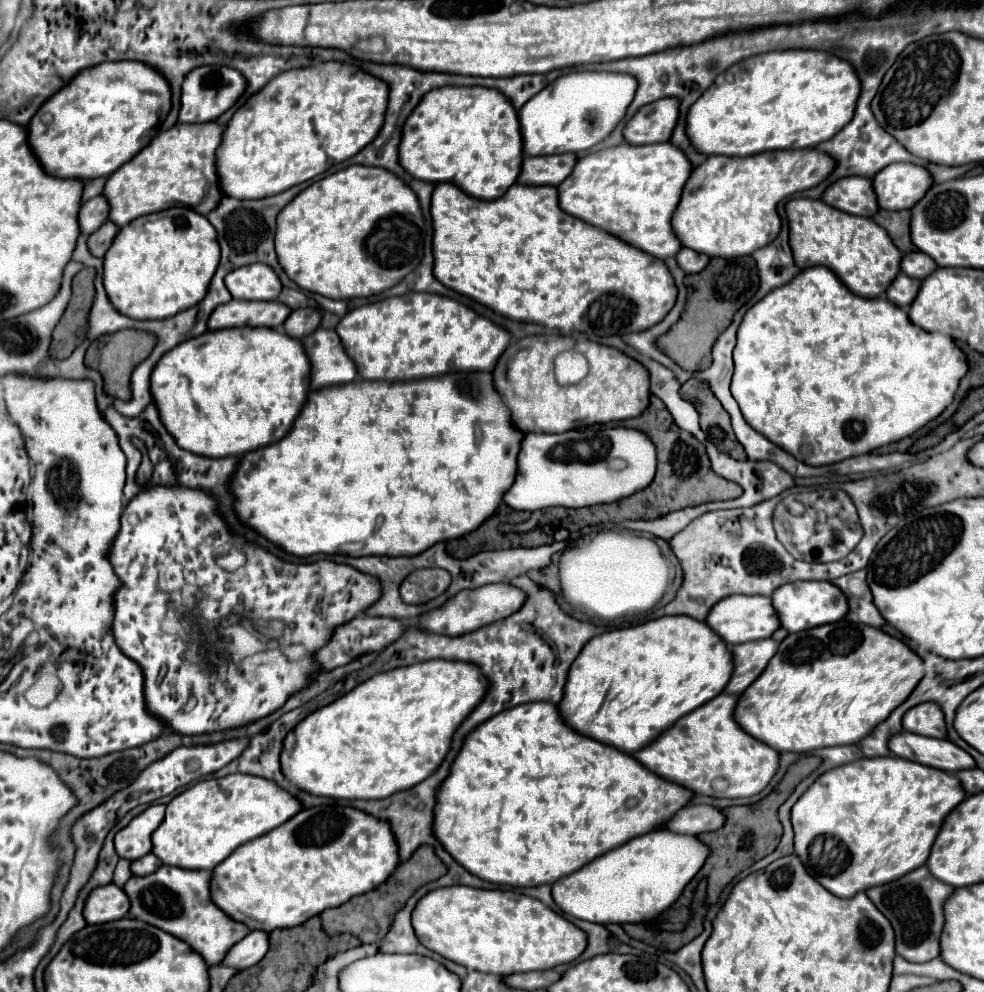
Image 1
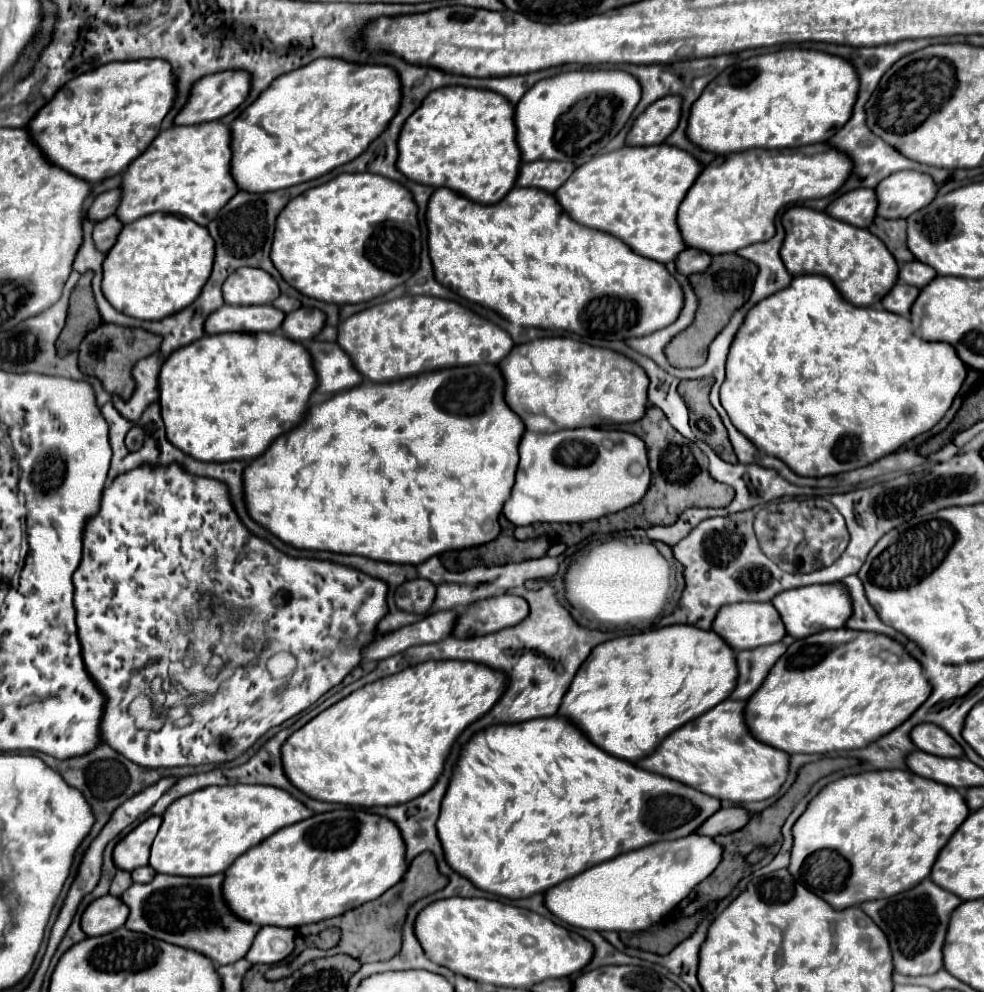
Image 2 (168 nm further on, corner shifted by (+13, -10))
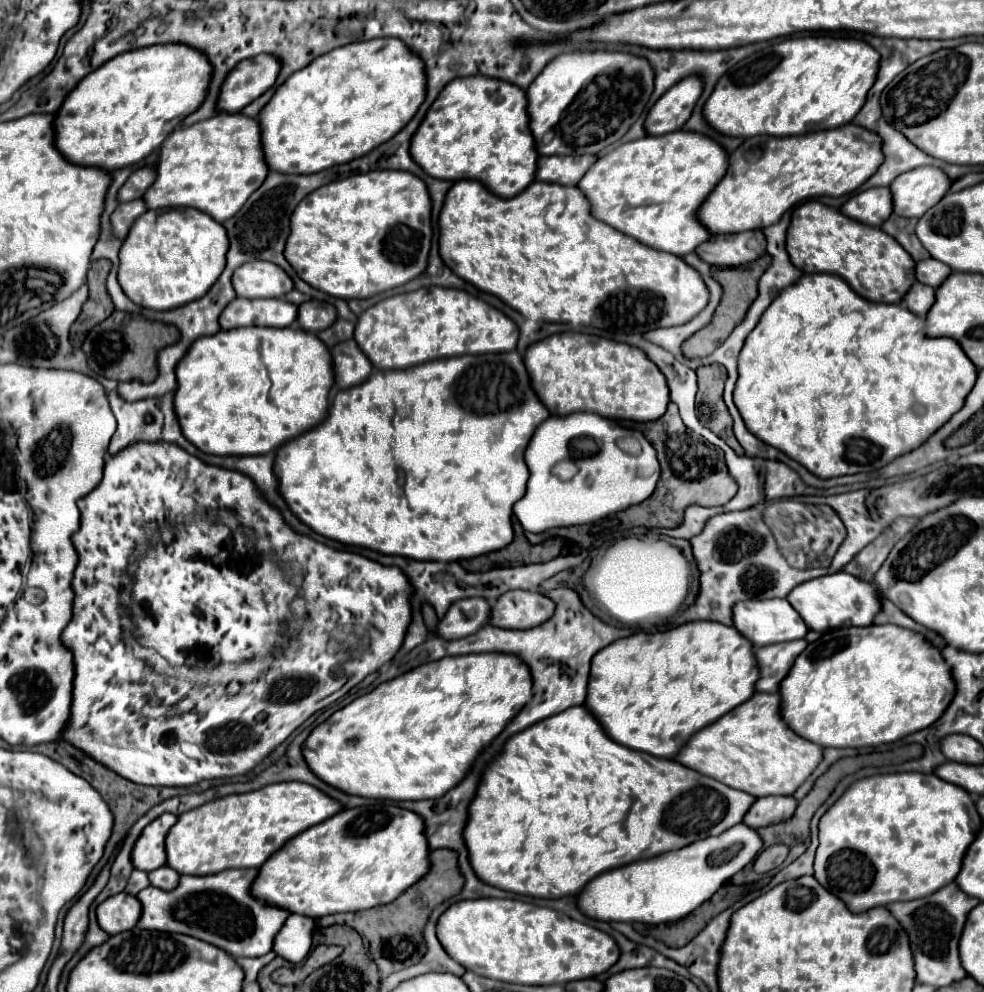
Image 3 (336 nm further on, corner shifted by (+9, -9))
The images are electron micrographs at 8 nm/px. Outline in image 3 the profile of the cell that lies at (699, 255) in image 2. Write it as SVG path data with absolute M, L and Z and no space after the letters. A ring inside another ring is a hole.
M762 231L712 235L696 249L696 253L710 265L744 265L766 253L766 239Z

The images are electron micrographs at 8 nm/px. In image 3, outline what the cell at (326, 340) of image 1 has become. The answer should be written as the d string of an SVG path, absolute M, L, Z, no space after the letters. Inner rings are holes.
M354 339L342 341L334 345L332 349L332 359L334 359L334 381L340 389L360 385L366 381L372 373L372 363L368 357L360 351Z

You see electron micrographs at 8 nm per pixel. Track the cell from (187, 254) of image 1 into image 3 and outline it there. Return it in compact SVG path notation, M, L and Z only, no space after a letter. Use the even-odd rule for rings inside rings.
M198 209L146 211L120 247L118 283L138 307L168 311L206 295L226 265L226 229Z

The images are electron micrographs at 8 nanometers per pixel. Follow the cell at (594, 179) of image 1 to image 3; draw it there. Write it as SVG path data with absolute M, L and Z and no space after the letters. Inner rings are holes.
M674 131L660 137L644 137L624 143L612 153L596 159L596 163L580 179L578 189L588 199L590 215L594 215L594 219L614 227L616 231L622 231L624 235L634 237L650 249L684 257L710 237L710 233L696 221L696 209L724 177L726 165L728 155L716 141L690 131Z

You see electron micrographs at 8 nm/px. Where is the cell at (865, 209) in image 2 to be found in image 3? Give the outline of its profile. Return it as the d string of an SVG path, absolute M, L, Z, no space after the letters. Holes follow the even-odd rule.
M874 187L850 197L840 211L860 223L880 227L892 213L892 193L888 187Z

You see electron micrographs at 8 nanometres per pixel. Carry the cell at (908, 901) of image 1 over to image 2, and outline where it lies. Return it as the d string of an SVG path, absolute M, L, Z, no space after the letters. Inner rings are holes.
M926 880L914 890L894 900L864 902L860 908L874 918L874 922L886 932L894 954L894 970L906 976L928 976L942 968L942 946L946 940L952 912L962 904L962 898Z

